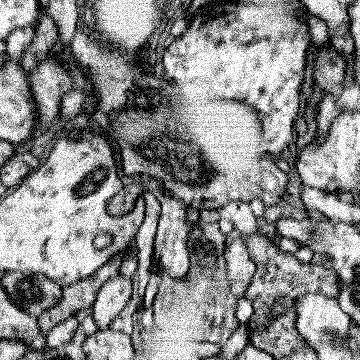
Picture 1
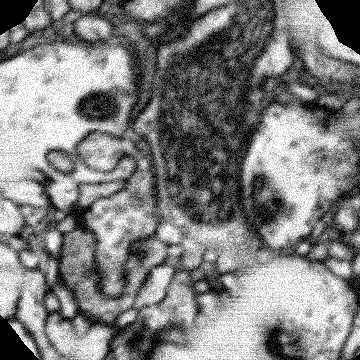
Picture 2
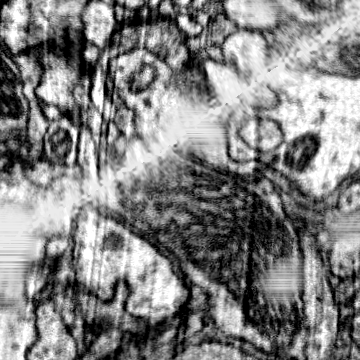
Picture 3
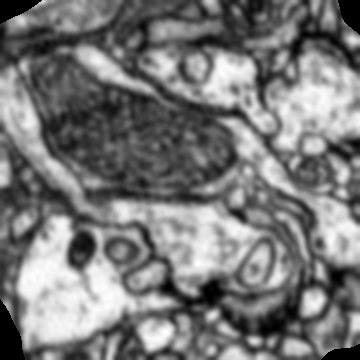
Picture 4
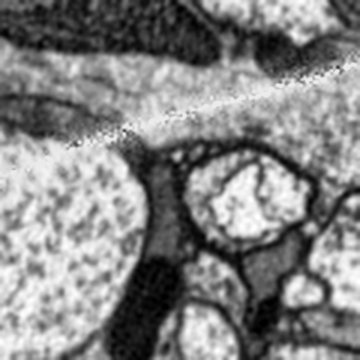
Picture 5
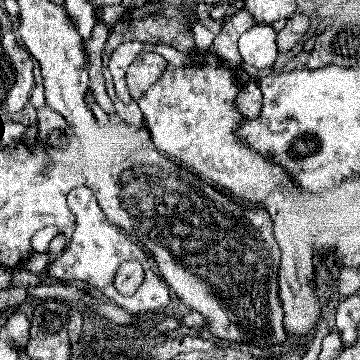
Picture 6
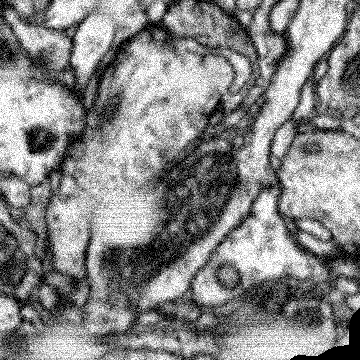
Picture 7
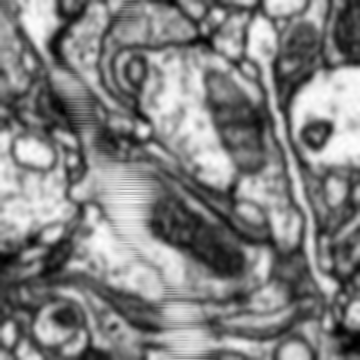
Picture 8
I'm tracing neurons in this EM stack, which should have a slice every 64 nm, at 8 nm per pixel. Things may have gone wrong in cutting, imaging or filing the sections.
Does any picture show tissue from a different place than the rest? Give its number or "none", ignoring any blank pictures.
5

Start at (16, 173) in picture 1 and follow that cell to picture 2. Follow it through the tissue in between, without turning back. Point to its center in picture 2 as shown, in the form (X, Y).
(93, 27)

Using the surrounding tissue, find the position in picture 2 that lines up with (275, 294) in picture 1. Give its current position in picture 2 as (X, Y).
(157, 324)

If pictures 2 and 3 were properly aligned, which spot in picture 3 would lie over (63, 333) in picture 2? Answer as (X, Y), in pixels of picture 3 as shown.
(127, 0)

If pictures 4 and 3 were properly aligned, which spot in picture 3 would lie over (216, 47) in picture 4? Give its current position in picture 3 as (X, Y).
(103, 296)

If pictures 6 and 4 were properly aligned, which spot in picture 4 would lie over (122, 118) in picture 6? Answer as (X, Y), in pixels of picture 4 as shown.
(264, 210)

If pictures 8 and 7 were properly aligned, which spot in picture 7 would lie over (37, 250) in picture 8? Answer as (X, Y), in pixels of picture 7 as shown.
(327, 244)

